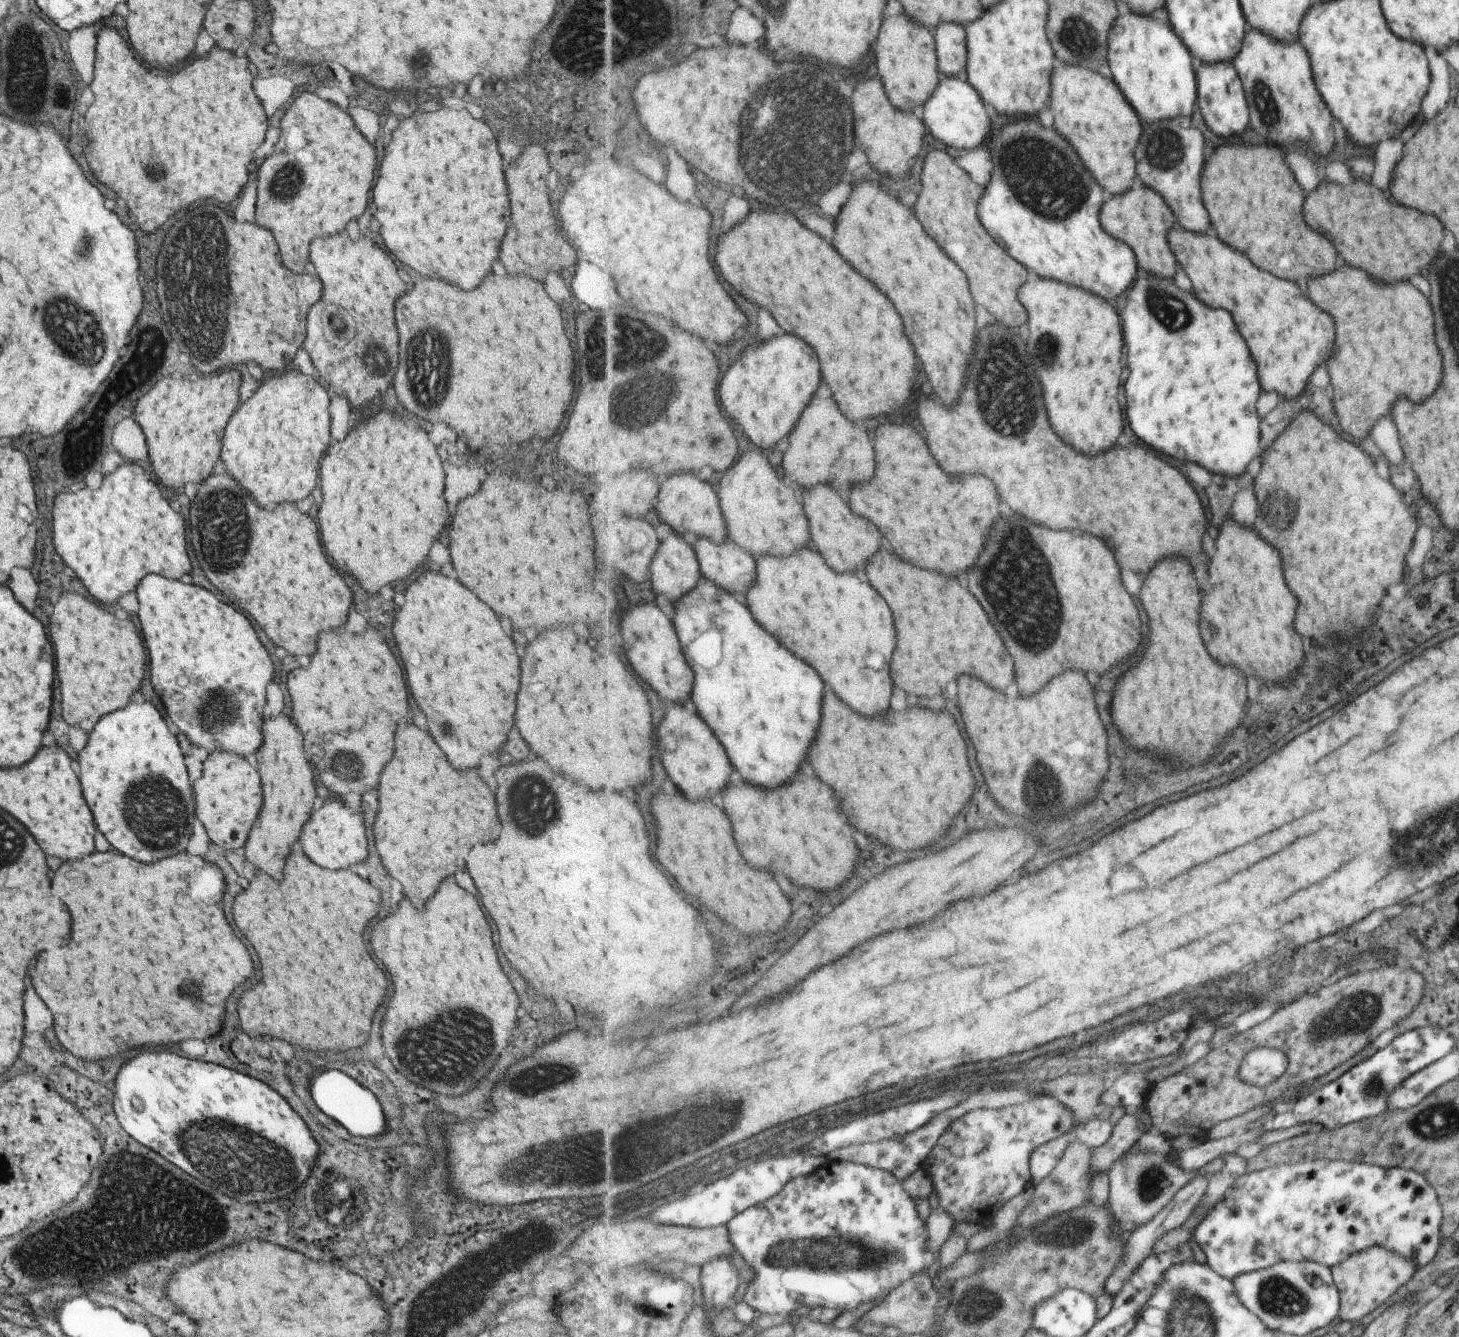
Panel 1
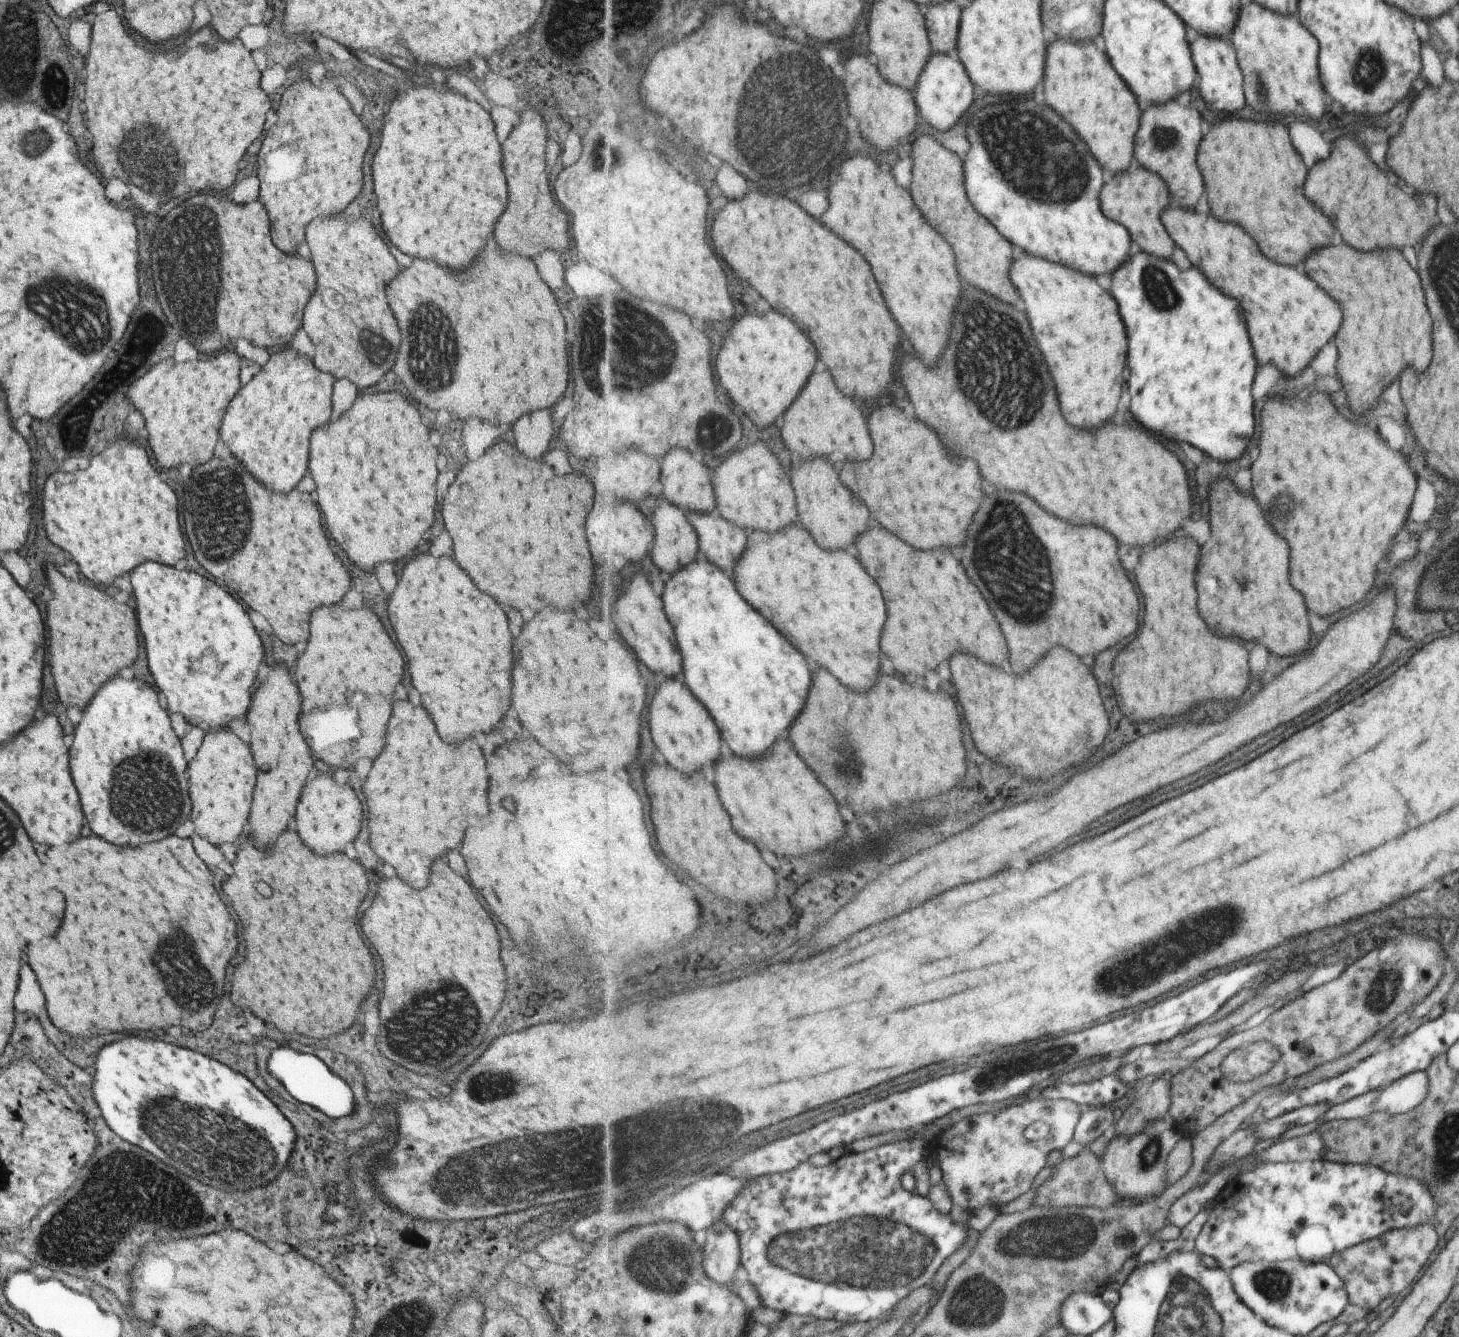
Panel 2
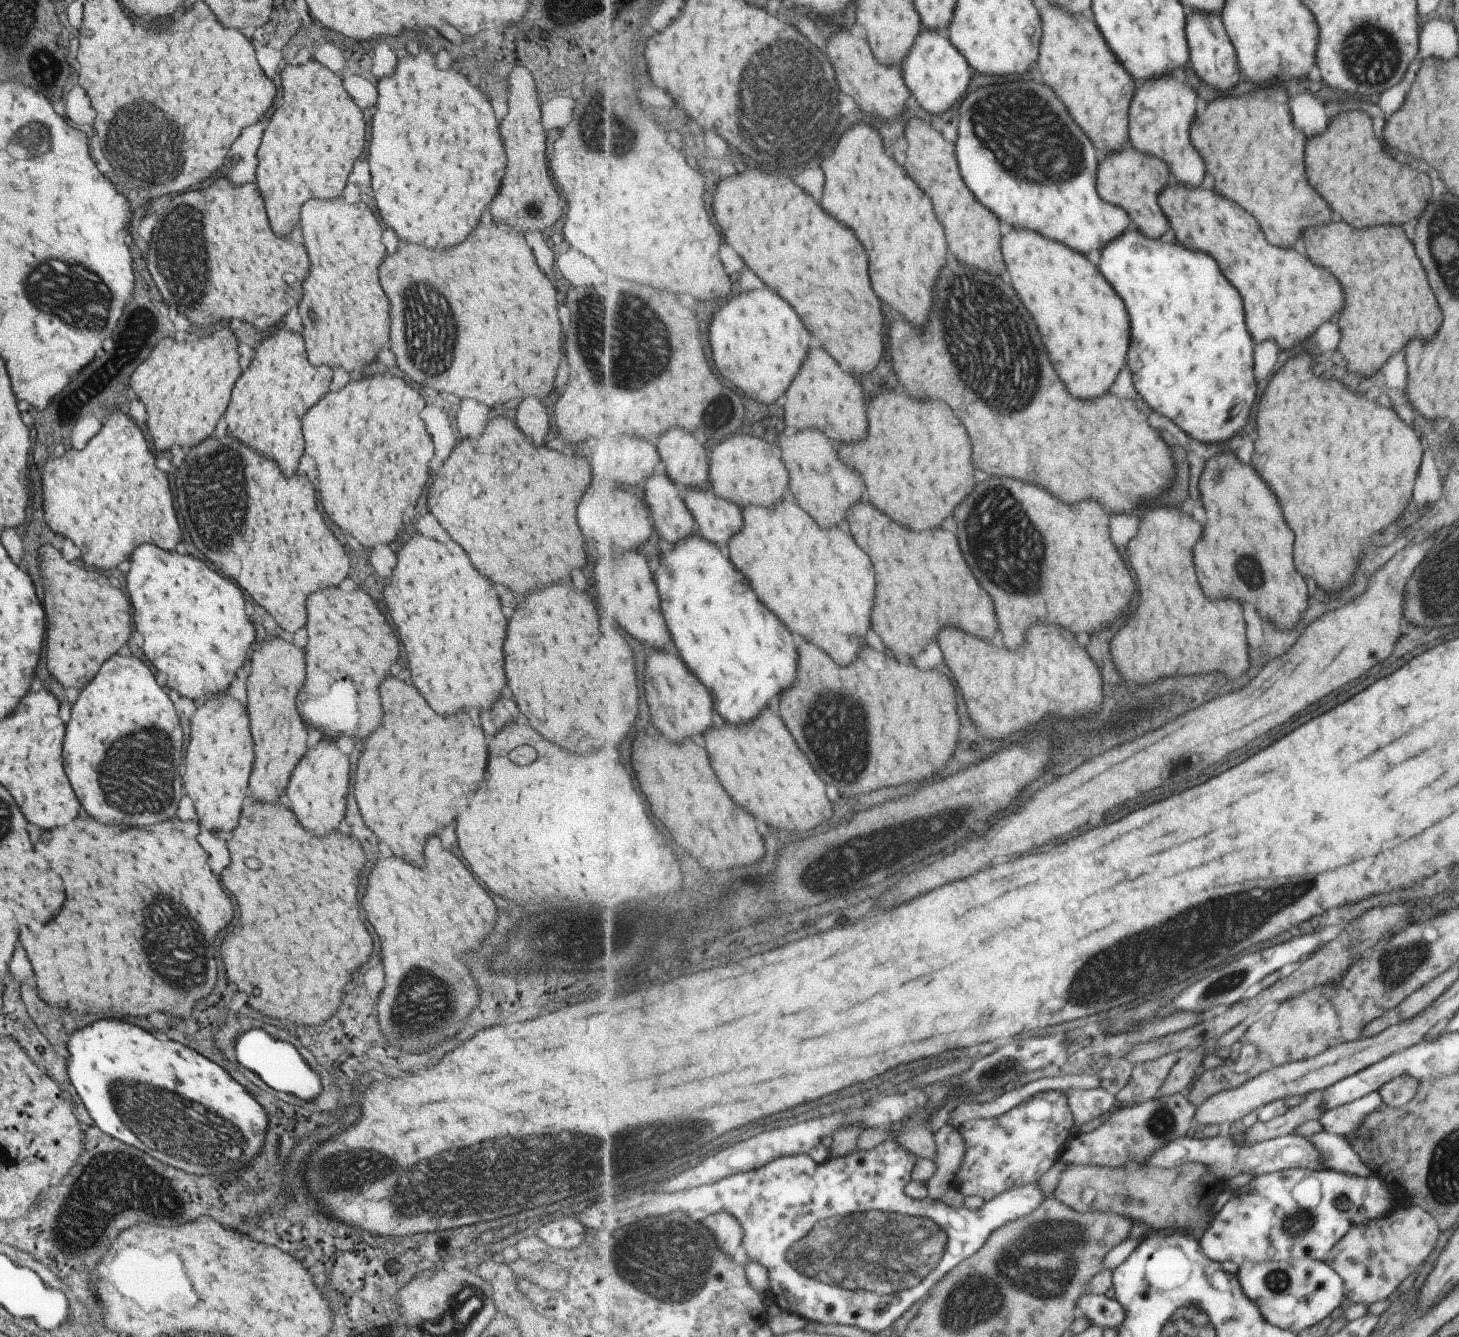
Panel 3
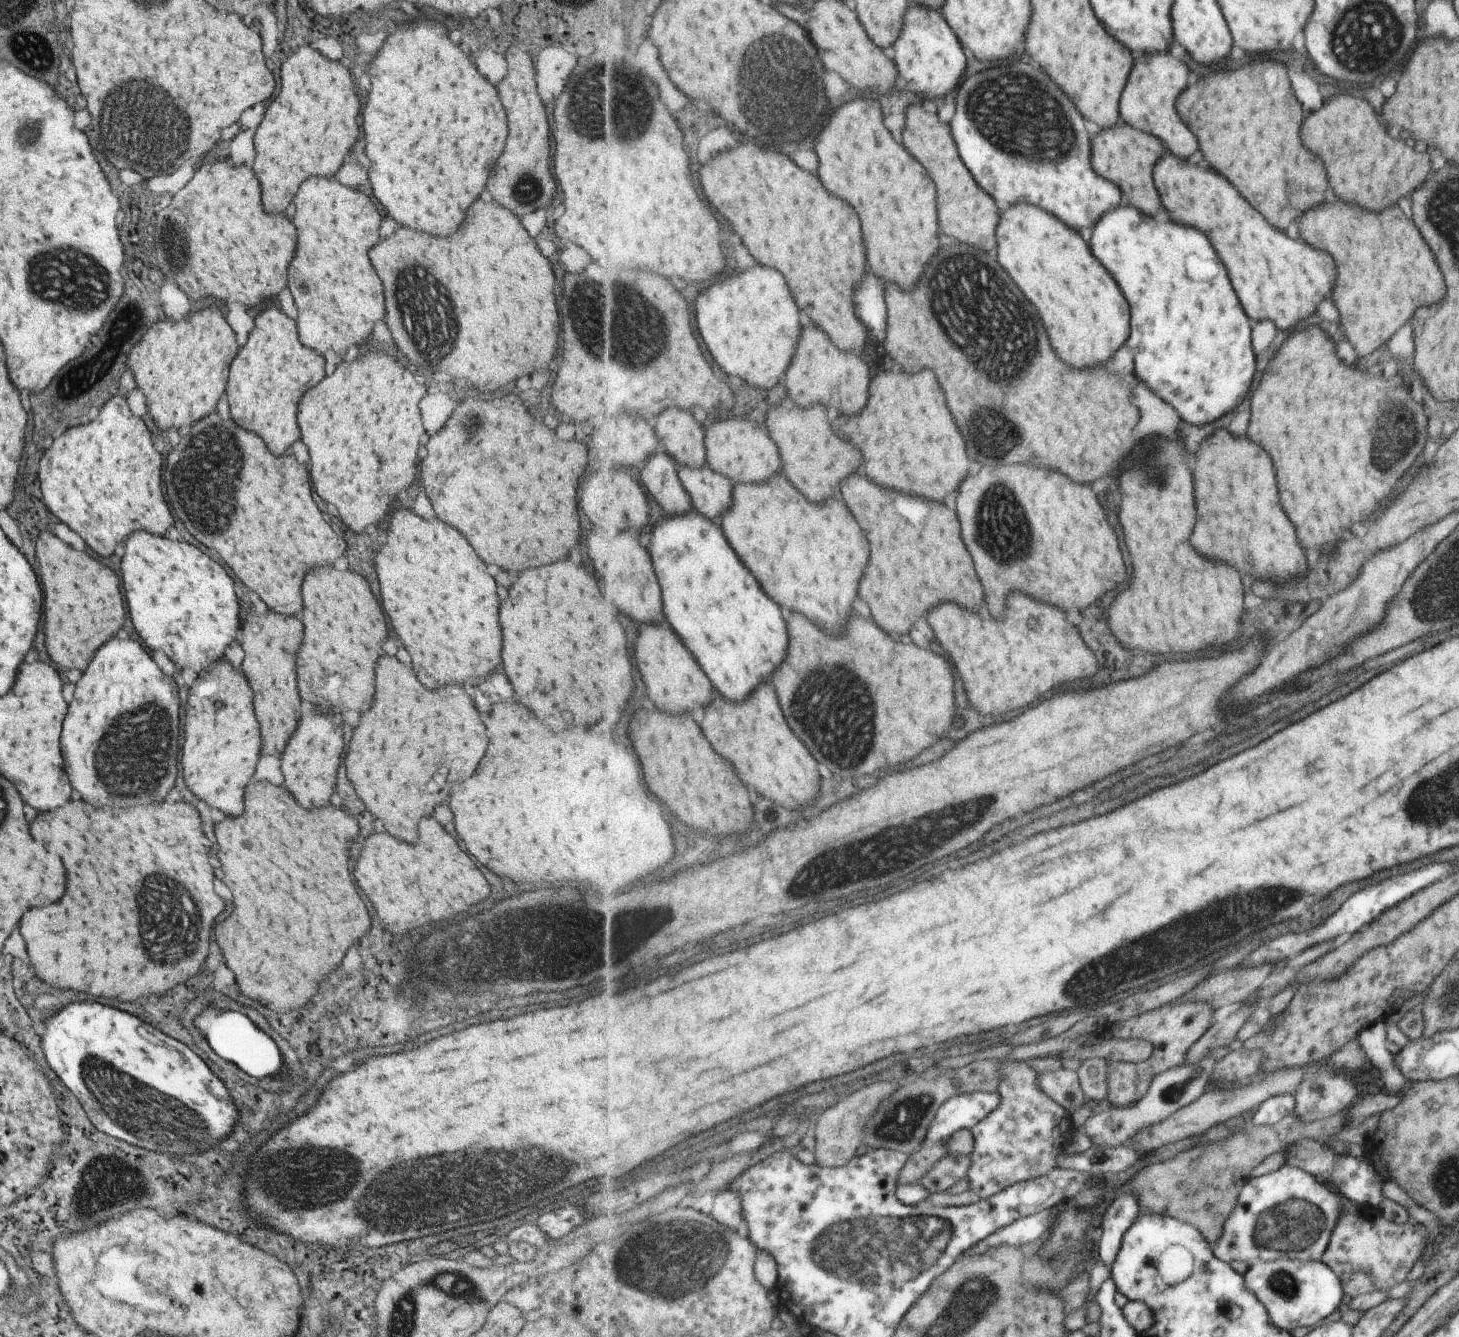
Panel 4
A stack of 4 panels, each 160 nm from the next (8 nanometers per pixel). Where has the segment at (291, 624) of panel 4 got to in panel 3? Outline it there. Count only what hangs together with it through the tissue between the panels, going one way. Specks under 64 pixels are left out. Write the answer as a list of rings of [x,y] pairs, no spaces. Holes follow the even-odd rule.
[[[273,638],[263,646],[255,646],[247,666],[246,692],[249,732],[253,738],[255,760],[249,776],[251,800],[277,802],[285,790],[291,770],[307,750],[306,726],[296,711],[295,696],[303,686],[301,650],[281,638]]]

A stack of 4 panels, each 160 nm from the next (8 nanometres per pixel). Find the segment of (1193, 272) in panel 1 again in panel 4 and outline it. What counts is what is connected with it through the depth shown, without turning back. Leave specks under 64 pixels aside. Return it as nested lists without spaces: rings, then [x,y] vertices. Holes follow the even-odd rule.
[[[1167,152],[1154,168],[1154,179],[1165,212],[1169,210],[1171,216],[1179,220],[1179,224],[1191,224],[1193,228],[1199,228],[1201,232],[1207,232],[1207,236],[1211,236],[1211,242],[1215,244],[1215,248],[1219,248],[1219,256],[1223,256],[1223,262],[1231,272],[1231,282],[1235,284],[1235,290],[1239,292],[1239,298],[1243,300],[1243,306],[1253,320],[1271,320],[1279,330],[1293,328],[1297,322],[1311,316],[1317,304],[1331,292],[1335,284],[1333,260],[1325,252],[1299,242],[1300,239],[1289,240],[1274,226],[1271,228],[1265,216],[1257,212],[1223,176],[1205,168],[1191,166],[1189,162],[1183,162],[1173,153]]]

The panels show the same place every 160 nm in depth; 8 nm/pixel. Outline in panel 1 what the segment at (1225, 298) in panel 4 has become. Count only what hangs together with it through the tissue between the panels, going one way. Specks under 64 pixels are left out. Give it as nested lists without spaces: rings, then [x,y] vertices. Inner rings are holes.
[[[1148,275],[1147,280],[1137,280],[1135,286],[1131,288],[1129,300],[1127,300],[1127,306],[1125,306],[1123,320],[1125,320],[1125,332],[1127,332],[1125,334],[1127,336],[1127,360],[1129,360],[1129,370],[1131,370],[1131,376],[1125,382],[1127,398],[1129,398],[1127,416],[1131,420],[1131,426],[1133,426],[1135,434],[1145,444],[1149,444],[1151,448],[1159,450],[1165,456],[1201,464],[1207,470],[1211,470],[1215,474],[1221,474],[1221,476],[1229,476],[1229,478],[1245,474],[1247,468],[1249,468],[1249,464],[1259,456],[1259,450],[1261,450],[1261,444],[1259,444],[1261,442],[1261,430],[1259,430],[1261,428],[1261,418],[1257,414],[1257,400],[1261,396],[1261,384],[1259,384],[1259,376],[1257,376],[1257,364],[1255,364],[1255,360],[1251,356],[1251,350],[1249,350],[1245,338],[1241,336],[1241,332],[1237,328],[1231,312],[1225,312],[1225,310],[1209,310],[1193,294],[1179,290],[1173,280],[1163,280],[1163,278]]]

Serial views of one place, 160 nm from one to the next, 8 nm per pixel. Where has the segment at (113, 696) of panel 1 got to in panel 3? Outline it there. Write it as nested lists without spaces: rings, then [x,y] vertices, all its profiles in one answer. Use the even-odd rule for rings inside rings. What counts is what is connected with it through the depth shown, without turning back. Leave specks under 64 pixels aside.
[[[41,546],[39,548],[41,554],[41,576],[45,582],[45,618],[47,618],[47,630],[45,630],[45,638],[47,638],[47,670],[51,672],[51,676],[61,684],[61,688],[75,688],[81,690],[99,670],[99,666],[113,656],[129,638],[131,634],[131,614],[129,614],[129,602],[127,598],[113,586],[109,586],[107,578],[103,578],[101,574],[93,572],[93,570],[85,570],[79,568],[75,564],[69,564],[61,558],[61,554],[57,550],[53,550],[51,546]]]

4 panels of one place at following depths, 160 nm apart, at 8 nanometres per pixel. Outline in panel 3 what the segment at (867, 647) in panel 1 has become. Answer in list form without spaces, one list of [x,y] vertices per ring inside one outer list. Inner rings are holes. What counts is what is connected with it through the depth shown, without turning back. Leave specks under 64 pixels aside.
[[[781,504],[777,508],[759,508],[749,505],[742,511],[744,524],[741,534],[734,536],[726,547],[735,566],[755,584],[759,600],[775,612],[791,632],[811,640],[819,648],[827,650],[839,664],[849,666],[857,660],[861,644],[867,644],[867,632],[871,630],[871,608],[875,606],[875,568],[869,556],[857,546],[851,534],[835,528],[823,530],[817,522],[797,504]]]

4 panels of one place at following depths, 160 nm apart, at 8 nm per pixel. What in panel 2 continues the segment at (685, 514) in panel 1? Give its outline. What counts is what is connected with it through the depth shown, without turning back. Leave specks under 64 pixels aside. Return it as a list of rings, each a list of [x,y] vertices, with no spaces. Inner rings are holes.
[[[673,450],[667,454],[663,462],[662,473],[659,477],[662,483],[663,499],[679,506],[681,510],[691,513],[713,513],[718,512],[718,502],[713,486],[713,471],[711,471],[701,460],[693,458],[687,450]]]

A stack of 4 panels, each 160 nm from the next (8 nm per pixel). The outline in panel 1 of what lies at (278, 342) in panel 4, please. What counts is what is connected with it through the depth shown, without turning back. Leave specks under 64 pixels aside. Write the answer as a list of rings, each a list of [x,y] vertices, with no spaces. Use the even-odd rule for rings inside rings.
[[[291,372],[263,382],[229,418],[221,454],[225,472],[263,508],[271,510],[281,502],[299,502],[317,484],[317,466],[327,448],[329,412],[327,392],[318,382]]]

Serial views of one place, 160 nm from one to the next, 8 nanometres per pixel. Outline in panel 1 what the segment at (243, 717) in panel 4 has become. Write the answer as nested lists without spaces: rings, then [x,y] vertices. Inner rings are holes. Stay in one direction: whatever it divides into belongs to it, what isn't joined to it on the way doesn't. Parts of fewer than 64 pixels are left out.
[[[215,751],[202,762],[201,777],[194,782],[192,792],[196,820],[203,825],[208,839],[224,852],[241,848],[263,802],[258,772],[235,753]]]

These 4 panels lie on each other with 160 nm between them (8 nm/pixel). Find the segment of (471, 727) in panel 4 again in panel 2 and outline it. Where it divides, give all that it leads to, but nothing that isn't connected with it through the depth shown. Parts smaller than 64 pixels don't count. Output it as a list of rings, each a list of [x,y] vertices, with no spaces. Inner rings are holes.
[[[393,702],[393,714],[385,732],[385,748],[373,760],[365,780],[363,796],[373,854],[387,862],[403,880],[403,884],[413,890],[421,890],[427,886],[431,862],[455,848],[457,840],[463,840],[463,828],[467,828],[467,820],[475,820],[475,816],[487,816],[485,760],[473,740],[465,740],[465,746],[447,746],[439,740],[431,718],[421,708],[415,708],[409,702]]]

